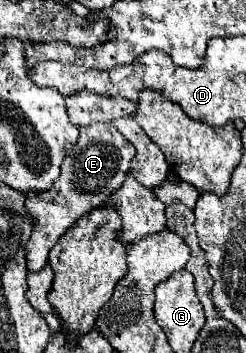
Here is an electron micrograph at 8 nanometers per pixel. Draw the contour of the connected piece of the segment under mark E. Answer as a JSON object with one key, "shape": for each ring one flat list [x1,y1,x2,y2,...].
{"shape":[[109,122,109,124,93,124,79,130,77,146,69,160,63,160,61,174,53,182,49,190,27,194,25,196,25,210,33,218,33,232,25,248,27,270,39,272,47,266,47,254,57,244,61,234,73,226,73,222,87,214,93,208,99,208,109,196,123,186,125,176,129,174,129,164,135,156,133,144]]}

